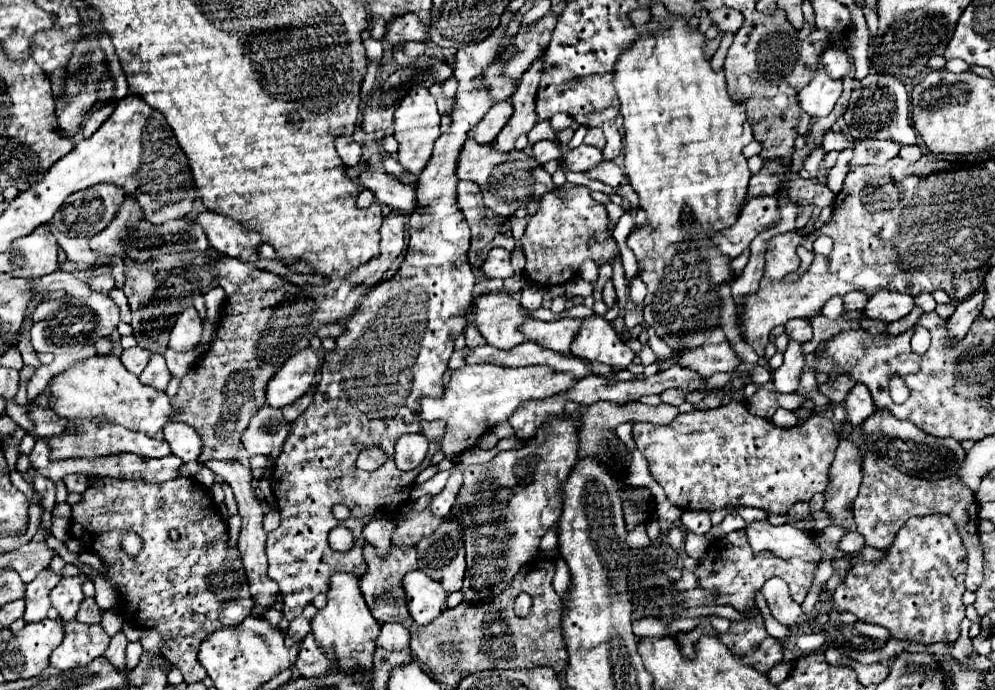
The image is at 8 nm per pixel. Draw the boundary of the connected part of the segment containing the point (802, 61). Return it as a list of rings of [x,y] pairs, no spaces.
[[[746,13],[746,21],[744,21],[740,33],[734,35],[734,43],[730,45],[728,55],[726,55],[726,63],[724,63],[728,93],[730,93],[732,101],[746,105],[746,117],[748,117],[748,123],[752,125],[754,139],[762,145],[760,157],[766,161],[776,159],[784,165],[786,177],[780,181],[780,193],[786,193],[786,197],[798,205],[798,215],[802,213],[802,209],[806,205],[830,207],[834,201],[834,193],[826,185],[810,183],[810,181],[802,179],[800,175],[792,173],[792,169],[790,169],[792,153],[794,153],[794,139],[800,135],[806,135],[808,127],[810,127],[810,115],[800,109],[796,95],[808,83],[808,79],[812,79],[812,73],[816,71],[816,65],[820,61],[820,53],[826,47],[828,47],[828,31],[814,29],[804,41],[800,41],[798,33],[792,29],[792,25],[788,25],[788,21],[784,21],[784,13],[772,13],[772,15]]]

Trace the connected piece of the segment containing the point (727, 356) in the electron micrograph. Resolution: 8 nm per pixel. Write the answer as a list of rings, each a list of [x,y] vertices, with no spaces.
[[[712,329],[706,333],[706,343],[698,349],[690,349],[680,357],[680,365],[688,369],[696,369],[704,379],[720,371],[734,371],[738,367],[738,357],[734,349],[726,341],[720,329]]]

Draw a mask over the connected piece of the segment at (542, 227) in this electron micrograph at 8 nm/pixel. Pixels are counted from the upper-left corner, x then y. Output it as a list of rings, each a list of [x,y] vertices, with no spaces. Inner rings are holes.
[[[566,183],[556,193],[546,193],[540,199],[540,209],[528,221],[526,233],[520,239],[526,255],[524,277],[542,287],[554,287],[578,277],[578,269],[586,259],[592,259],[596,265],[612,263],[620,251],[610,229],[612,223],[606,207],[596,203],[586,187]],[[562,193],[566,195],[564,201],[560,199]]]

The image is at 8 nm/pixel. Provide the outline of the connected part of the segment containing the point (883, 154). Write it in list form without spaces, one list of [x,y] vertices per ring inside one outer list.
[[[872,139],[858,141],[850,167],[884,165],[886,161],[898,157],[900,149],[902,149],[902,145],[896,141],[872,141]]]

